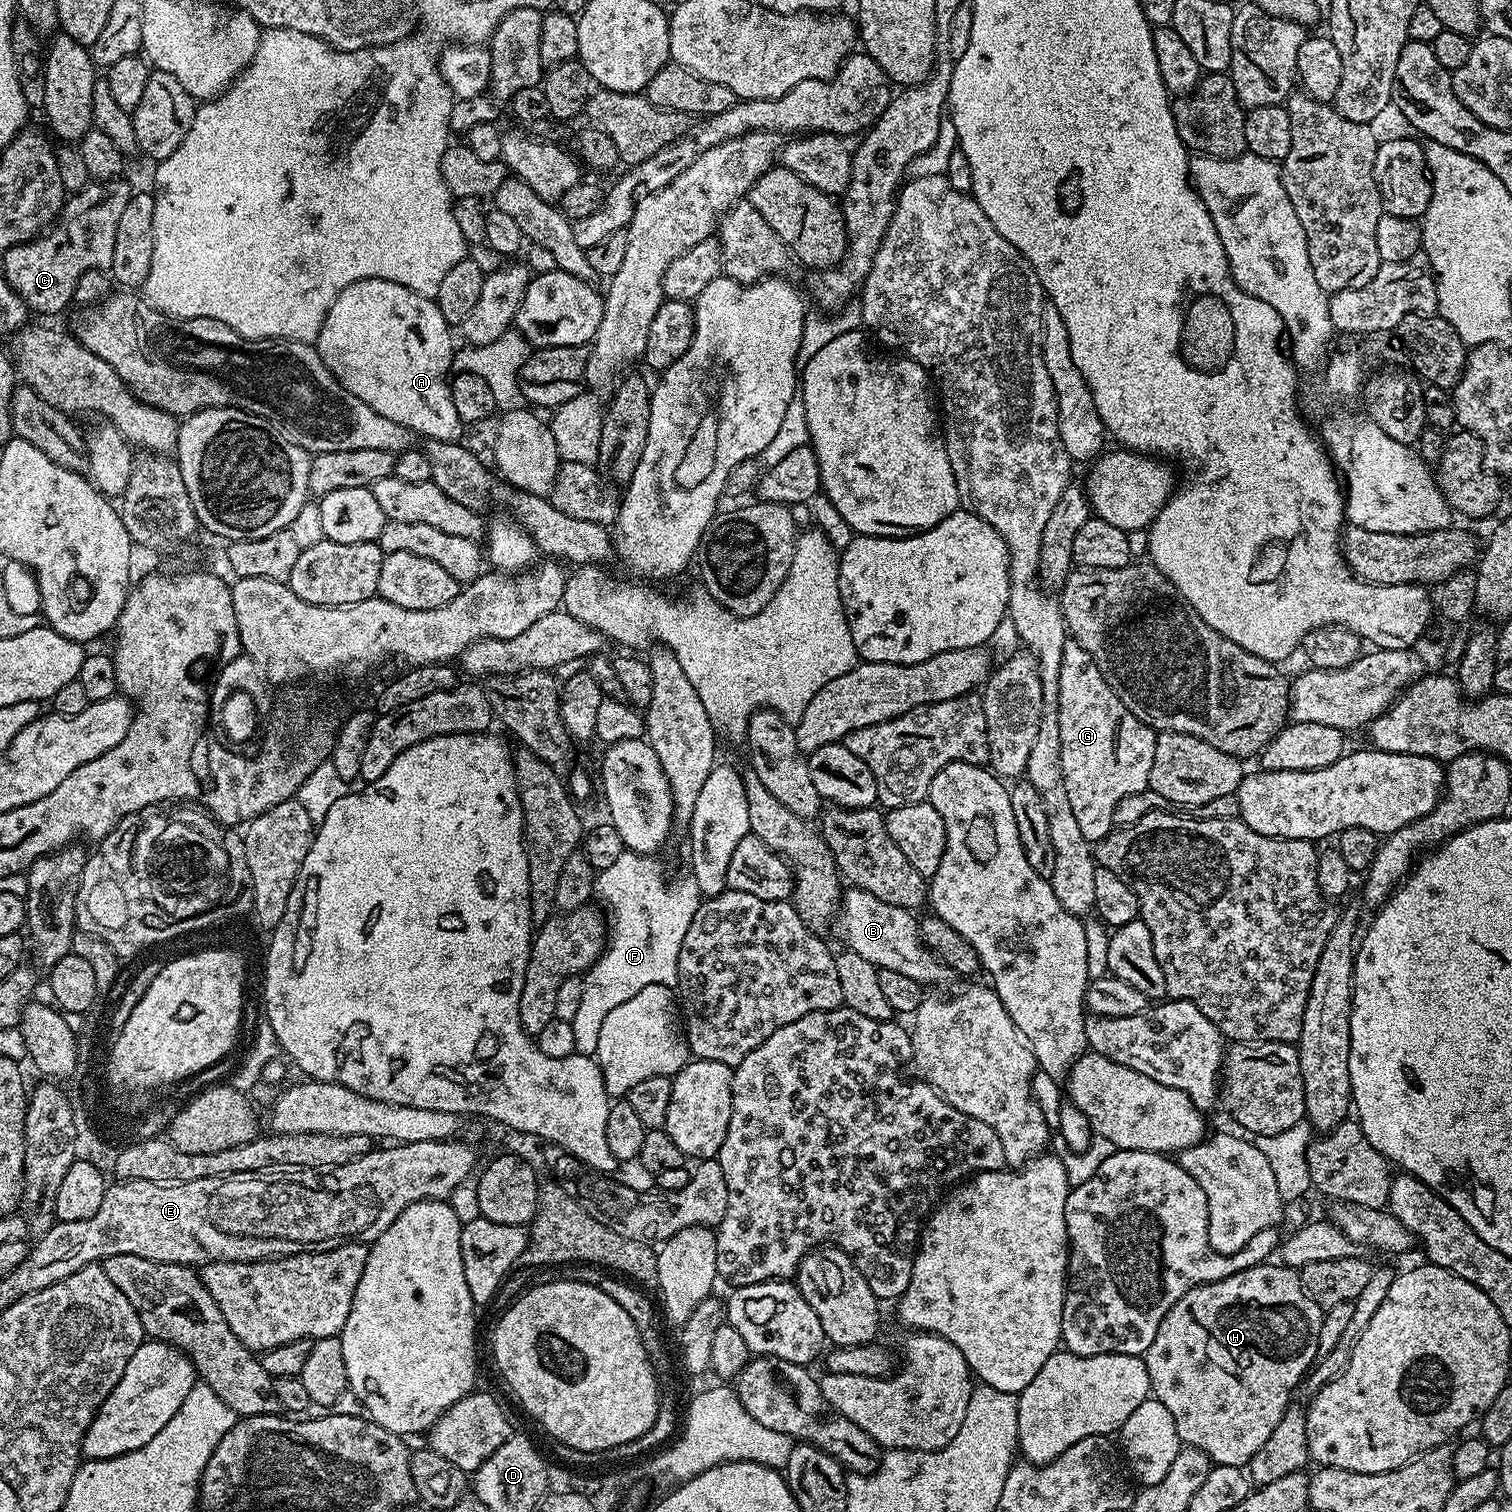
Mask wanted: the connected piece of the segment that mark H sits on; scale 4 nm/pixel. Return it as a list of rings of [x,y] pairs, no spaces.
[[[1265,1262],[1242,1270],[1238,1274],[1230,1274],[1230,1278],[1222,1278],[1218,1282],[1200,1284],[1191,1288],[1162,1318],[1162,1326],[1158,1326],[1158,1334],[1154,1334],[1154,1342],[1144,1351],[1146,1370],[1150,1374],[1152,1383],[1151,1395],[1170,1410],[1174,1418],[1174,1426],[1178,1426],[1178,1438],[1181,1445],[1189,1448],[1202,1450],[1209,1456],[1213,1465],[1234,1466],[1244,1468],[1266,1446],[1266,1438],[1274,1434],[1274,1426],[1282,1422],[1282,1414],[1293,1403],[1292,1391],[1301,1387],[1302,1381],[1308,1375],[1313,1364],[1318,1359],[1318,1330],[1322,1330],[1322,1318],[1324,1312],[1317,1304],[1304,1293],[1304,1287],[1300,1281],[1300,1274],[1297,1269],[1286,1268],[1279,1262]]]

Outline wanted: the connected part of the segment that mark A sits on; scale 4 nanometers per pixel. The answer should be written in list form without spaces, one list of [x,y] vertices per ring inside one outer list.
[[[370,278],[346,286],[346,290],[334,298],[334,306],[330,306],[322,322],[314,347],[334,378],[338,378],[354,398],[362,398],[370,410],[378,410],[382,418],[390,418],[390,422],[406,426],[417,437],[456,442],[466,431],[466,425],[458,418],[458,410],[454,410],[452,401],[452,332],[433,297],[414,294],[414,290],[398,286],[398,282]]]

